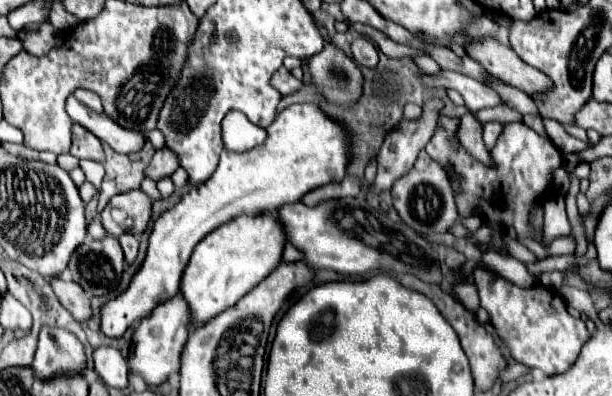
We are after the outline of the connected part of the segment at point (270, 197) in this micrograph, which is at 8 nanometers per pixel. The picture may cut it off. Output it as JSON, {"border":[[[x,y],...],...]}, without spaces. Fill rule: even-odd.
{"border":[[[292,104],[286,110],[282,110],[276,116],[276,120],[268,126],[266,144],[262,144],[260,148],[254,148],[252,152],[244,152],[244,154],[234,154],[234,152],[224,150],[214,174],[206,182],[192,186],[188,190],[188,194],[184,194],[176,206],[172,206],[170,210],[166,210],[158,216],[152,232],[150,232],[146,258],[144,258],[142,266],[138,268],[138,272],[132,276],[130,286],[120,296],[116,296],[114,300],[108,300],[100,306],[100,330],[108,338],[120,338],[134,322],[150,316],[152,308],[174,298],[178,294],[180,278],[182,278],[182,272],[188,264],[188,258],[190,258],[194,246],[206,234],[216,230],[218,226],[226,224],[242,214],[258,216],[266,210],[278,208],[280,204],[296,202],[312,188],[342,180],[346,174],[346,164],[348,164],[348,148],[346,146],[348,146],[348,142],[346,142],[346,134],[342,132],[342,128],[338,128],[336,122],[332,122],[328,116],[324,116],[316,104]]]}

